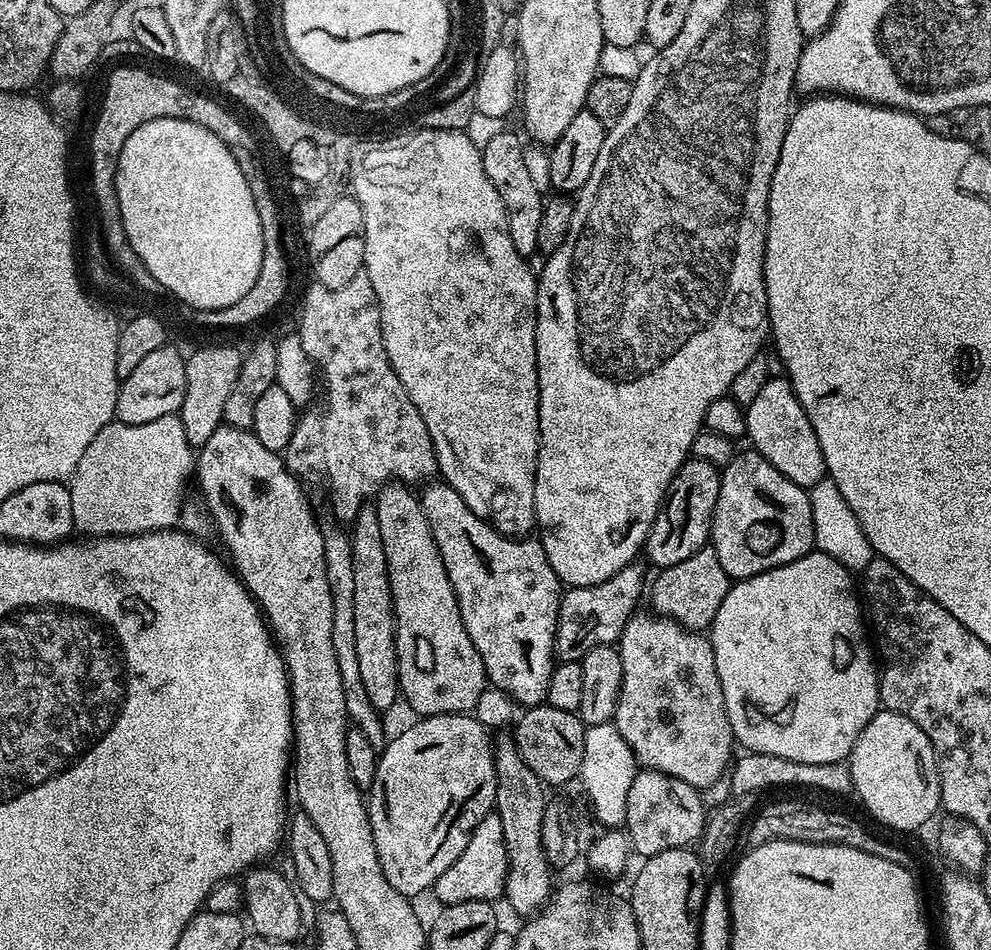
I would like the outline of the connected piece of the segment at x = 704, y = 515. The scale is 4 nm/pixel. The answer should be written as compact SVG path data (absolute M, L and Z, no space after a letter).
M695 458L685 460L684 465L676 471L676 477L670 482L668 491L664 494L664 502L660 506L660 512L648 535L646 556L657 569L678 566L678 562L686 562L700 548L709 543L712 535L712 515L718 502L718 490L720 489L721 469L715 468L710 462L702 462Z

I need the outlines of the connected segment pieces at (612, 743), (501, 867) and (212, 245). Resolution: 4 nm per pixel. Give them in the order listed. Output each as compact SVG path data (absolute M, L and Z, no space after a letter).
M615 723L585 727L586 750L582 750L582 766L578 777L584 783L584 792L592 803L592 812L596 820L605 829L619 829L622 816L618 805L630 790L630 782L634 782L638 765L636 755L626 746L622 734L618 734Z
M498 814L482 818L470 834L470 842L466 842L466 850L442 874L437 878L434 885L434 893L440 899L441 905L457 904L458 902L470 902L471 900L486 900L496 902L504 896L504 887L508 881L508 850L510 847L509 837L504 830L504 820Z
M182 118L142 122L142 126L126 138L126 146L122 146L116 171L116 197L122 226L134 254L138 254L146 270L154 274L157 285L189 304L189 309L220 311L238 302L258 278L264 239L250 186L222 138L198 122Z

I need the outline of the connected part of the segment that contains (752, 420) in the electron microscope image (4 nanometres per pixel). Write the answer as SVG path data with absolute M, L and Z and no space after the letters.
M773 375L766 386L758 390L754 402L746 406L744 421L748 427L747 439L752 439L751 447L762 453L779 472L786 474L790 482L807 490L825 479L826 462L822 458L822 446L818 446L814 426L810 426L810 418L806 418L802 402L798 402L791 382L783 375Z

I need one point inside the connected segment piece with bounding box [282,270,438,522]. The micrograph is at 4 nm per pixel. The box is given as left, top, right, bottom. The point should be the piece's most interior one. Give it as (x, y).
(371, 434)

